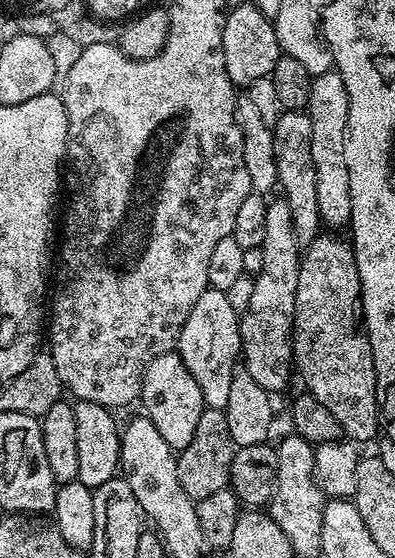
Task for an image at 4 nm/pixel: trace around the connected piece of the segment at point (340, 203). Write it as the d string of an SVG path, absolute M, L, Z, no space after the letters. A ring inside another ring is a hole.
M335 68L313 77L306 112L310 116L310 152L314 152L314 168L318 182L318 212L321 223L328 228L347 227L352 220L350 176L346 168L350 100L346 96L346 84Z

